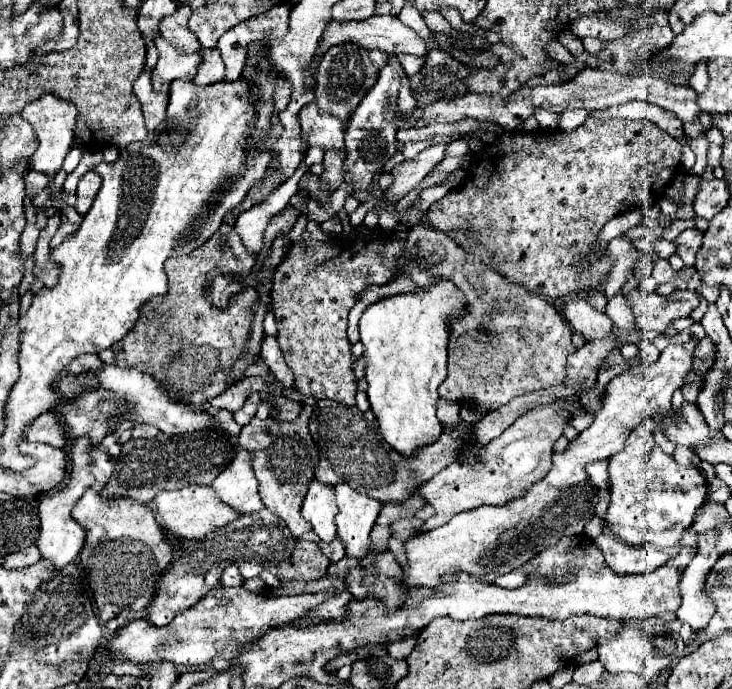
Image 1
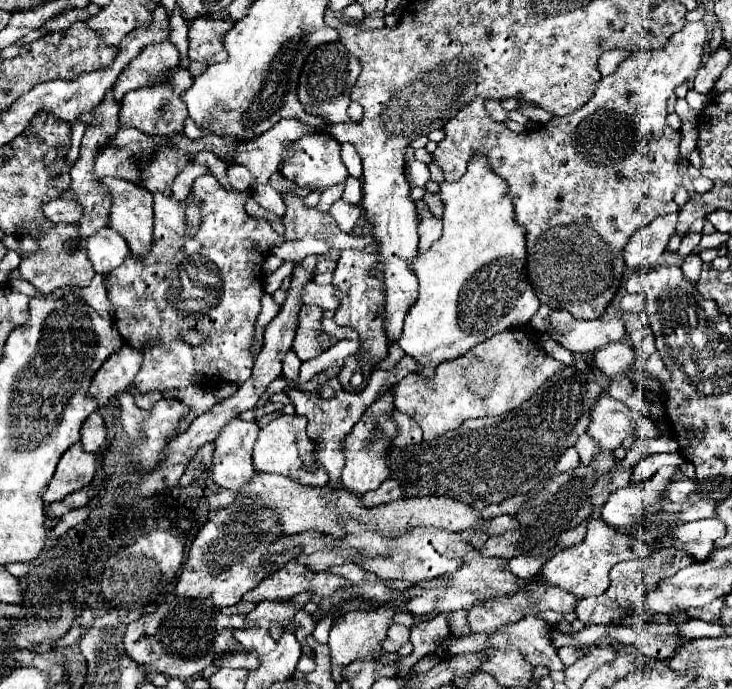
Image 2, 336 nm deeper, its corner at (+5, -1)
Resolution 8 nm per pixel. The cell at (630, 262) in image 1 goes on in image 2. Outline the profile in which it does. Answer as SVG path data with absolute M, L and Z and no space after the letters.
M668 213L664 217L656 217L646 227L638 229L628 245L624 247L624 261L632 269L650 269L654 267L670 239L670 235L676 231L678 213Z

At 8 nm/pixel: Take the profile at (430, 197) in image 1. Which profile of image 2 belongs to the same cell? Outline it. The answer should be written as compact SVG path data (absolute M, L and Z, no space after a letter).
M474 157L474 161L468 163L464 177L456 183L442 183L438 195L444 205L444 233L428 251L418 253L408 263L410 271L414 271L420 281L420 295L406 313L404 331L398 339L404 353L418 361L420 369L416 373L424 379L434 377L440 363L468 353L474 345L492 335L530 323L530 317L540 307L540 301L526 277L524 229L514 221L514 205L508 197L506 181L492 173L486 157Z

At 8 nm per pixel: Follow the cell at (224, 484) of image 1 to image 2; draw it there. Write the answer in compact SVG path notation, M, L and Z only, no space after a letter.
M280 415L276 419L272 419L268 425L264 425L258 433L258 439L254 443L254 453L252 453L252 463L256 473L274 473L274 475L284 475L290 477L302 485L326 485L326 473L320 471L306 471L304 461L306 457L312 457L314 445L312 441L306 437L306 417L298 417L298 415Z

